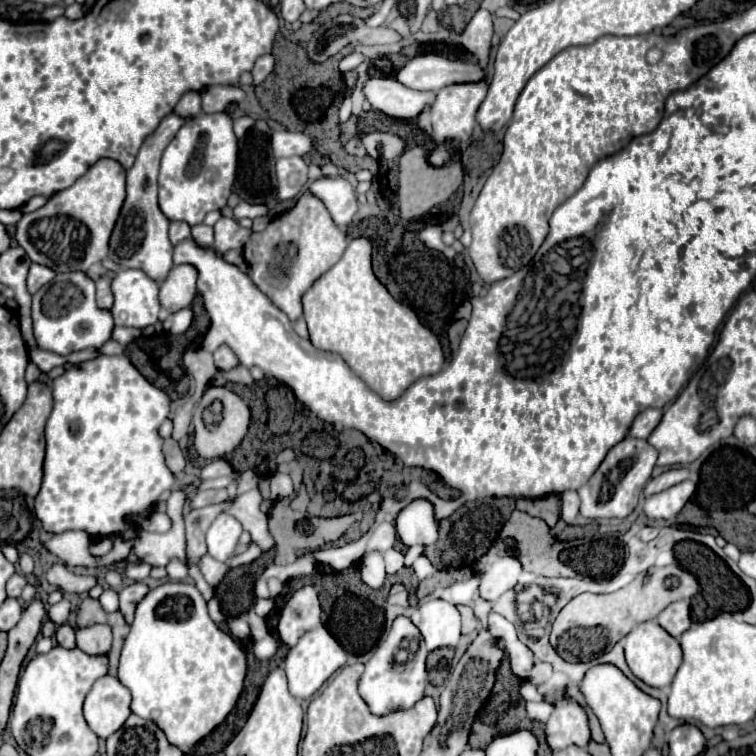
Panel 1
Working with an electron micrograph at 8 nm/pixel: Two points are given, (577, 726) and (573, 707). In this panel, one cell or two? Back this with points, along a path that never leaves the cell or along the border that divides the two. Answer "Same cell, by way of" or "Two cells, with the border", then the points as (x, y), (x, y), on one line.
Same cell, by way of (579, 717)

